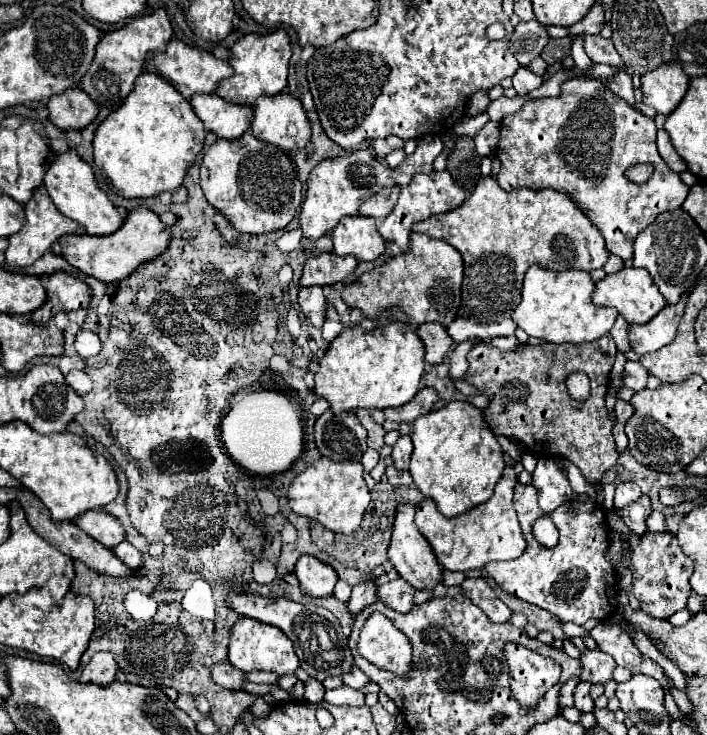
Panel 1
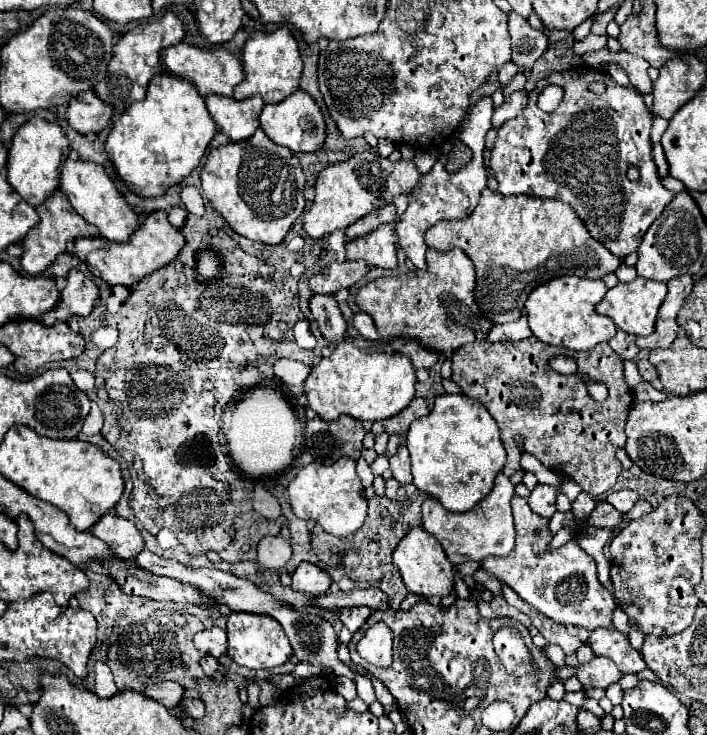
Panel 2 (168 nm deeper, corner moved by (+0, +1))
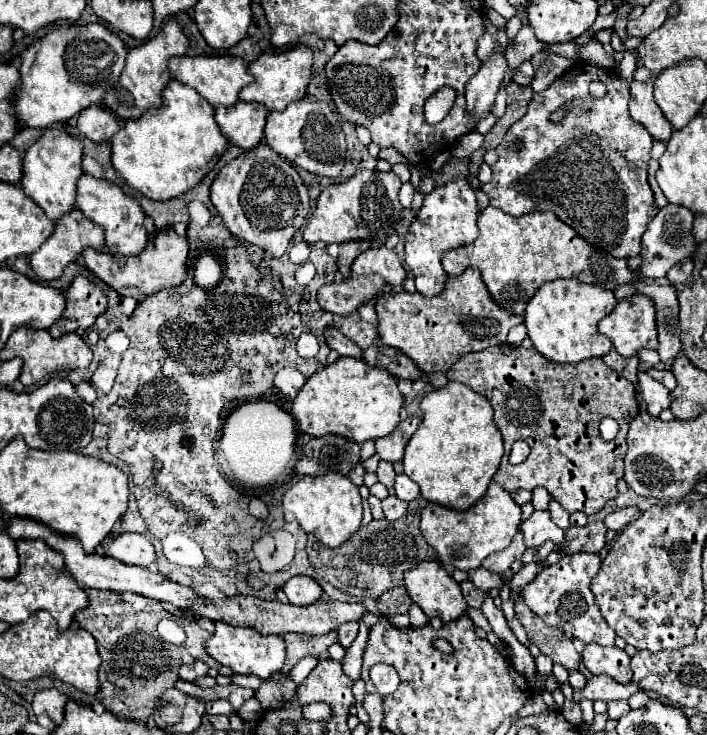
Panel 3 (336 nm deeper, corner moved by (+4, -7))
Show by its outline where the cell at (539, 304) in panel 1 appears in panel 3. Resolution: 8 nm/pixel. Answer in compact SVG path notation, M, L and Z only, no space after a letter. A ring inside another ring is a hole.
M568 278L552 280L538 288L530 298L524 314L524 324L534 348L552 362L582 362L594 356L604 356L612 350L612 342L598 334L598 322L612 314L614 304L618 304L614 292L602 290L598 286Z

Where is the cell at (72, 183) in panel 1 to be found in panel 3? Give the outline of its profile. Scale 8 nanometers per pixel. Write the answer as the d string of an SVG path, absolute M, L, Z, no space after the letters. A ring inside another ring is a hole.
M84 174L78 182L78 196L76 196L76 206L96 224L100 224L106 232L106 246L110 254L122 254L122 256L134 256L140 254L146 248L148 242L148 232L144 228L144 210L138 204L136 198L130 194L124 194L124 190L108 180L96 180L90 174Z

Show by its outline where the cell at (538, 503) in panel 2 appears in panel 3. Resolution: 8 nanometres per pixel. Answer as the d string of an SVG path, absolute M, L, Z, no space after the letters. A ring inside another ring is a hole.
M534 512L528 520L524 520L520 524L522 536L524 536L524 544L526 548L540 548L546 540L554 542L554 544L562 544L564 542L564 530L560 530L552 520L550 520L550 512Z

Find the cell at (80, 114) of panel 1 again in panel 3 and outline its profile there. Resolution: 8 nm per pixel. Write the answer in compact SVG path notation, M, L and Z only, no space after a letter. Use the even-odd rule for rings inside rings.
M94 104L78 114L78 130L94 142L108 142L122 128L122 124L124 122L116 114L100 104Z

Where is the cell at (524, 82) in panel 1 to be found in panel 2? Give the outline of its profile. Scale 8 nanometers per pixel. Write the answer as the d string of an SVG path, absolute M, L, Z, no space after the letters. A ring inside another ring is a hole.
M516 90L514 94L510 94L502 106L498 106L494 110L494 116L492 116L492 128L500 128L506 120L518 116L528 104L528 92L526 90Z

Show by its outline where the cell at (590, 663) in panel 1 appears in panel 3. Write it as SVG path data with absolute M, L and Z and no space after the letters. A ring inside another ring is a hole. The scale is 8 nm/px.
M594 676L592 680L588 680L588 684L582 690L575 690L572 696L572 701L579 702L582 698L588 700L628 700L632 694L636 694L636 686L630 684L618 684L608 676Z

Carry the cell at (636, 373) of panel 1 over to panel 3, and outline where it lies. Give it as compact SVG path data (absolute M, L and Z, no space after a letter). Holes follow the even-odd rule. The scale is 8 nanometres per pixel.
M650 368L648 370L648 374L654 378L654 380L658 380L658 382L662 382L666 388L670 388L670 390L674 390L678 384L676 384L676 378L674 378L674 374L670 372L670 370L658 370L658 368Z

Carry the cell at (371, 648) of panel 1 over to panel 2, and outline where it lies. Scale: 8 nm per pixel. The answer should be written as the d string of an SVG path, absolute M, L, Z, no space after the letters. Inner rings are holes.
M376 622L370 626L364 634L364 638L358 642L356 650L358 654L372 666L380 668L390 668L394 654L392 654L392 642L394 634L384 622Z

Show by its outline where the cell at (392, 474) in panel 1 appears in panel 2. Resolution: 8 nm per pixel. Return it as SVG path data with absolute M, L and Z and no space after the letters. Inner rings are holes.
M394 478L386 480L386 496L392 498L392 500L404 500L408 496L412 496L416 492L416 486L414 484L406 484L402 486L400 482L396 482Z

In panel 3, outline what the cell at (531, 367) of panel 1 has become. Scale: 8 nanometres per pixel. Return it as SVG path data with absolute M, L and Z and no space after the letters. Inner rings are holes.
M494 346L486 348L482 352L472 352L460 358L448 372L448 380L462 382L470 388L474 388L478 394L486 396L494 408L494 422L498 424L502 436L504 436L504 458L502 464L494 476L494 480L504 486L508 492L516 492L520 488L534 490L538 486L546 488L554 500L562 504L562 508L572 512L584 512L586 516L596 514L602 510L610 500L618 496L616 482L624 474L624 454L626 454L626 434L632 418L638 414L638 400L636 390L632 382L626 382L620 374L614 374L610 366L602 362L602 358L588 358L586 362L578 362L574 366L558 366L556 362L546 362L542 354L534 348L522 348L522 346ZM604 416L610 416L618 420L620 434L612 442L604 442L598 430L598 424ZM516 440L524 440L530 446L530 456L518 464L512 466L508 462L510 448Z

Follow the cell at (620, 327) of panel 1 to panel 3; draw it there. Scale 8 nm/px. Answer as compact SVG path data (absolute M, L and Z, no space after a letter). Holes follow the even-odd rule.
M614 348L606 354L606 356L602 356L602 360L614 370L614 372L618 372L620 376L624 376L626 380L630 380L632 384L636 384L638 382L638 378L636 378L636 374L638 374L638 358L636 356L632 356L632 358L622 358Z

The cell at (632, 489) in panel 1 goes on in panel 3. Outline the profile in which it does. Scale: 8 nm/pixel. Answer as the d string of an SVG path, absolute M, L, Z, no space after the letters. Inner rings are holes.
M622 508L622 510L614 510L612 514L608 514L606 518L604 518L604 524L606 524L606 528L608 530L616 530L616 532L620 532L624 526L628 526L630 522L632 522L632 518L634 518L634 514L636 514L638 510L636 508Z

